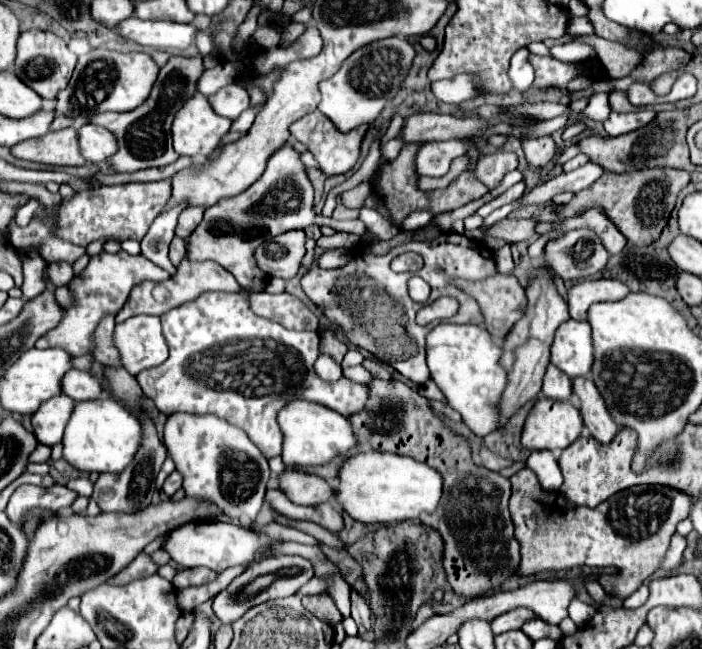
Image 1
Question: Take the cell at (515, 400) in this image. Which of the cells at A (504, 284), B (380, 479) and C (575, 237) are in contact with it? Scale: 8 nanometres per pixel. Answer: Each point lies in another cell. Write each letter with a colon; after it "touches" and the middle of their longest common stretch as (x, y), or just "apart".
A: touches (519, 319)
B: apart
C: touches (548, 269)

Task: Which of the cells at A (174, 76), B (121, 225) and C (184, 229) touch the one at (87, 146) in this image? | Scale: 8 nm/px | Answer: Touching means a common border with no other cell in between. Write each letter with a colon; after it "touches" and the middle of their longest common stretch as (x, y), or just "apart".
A: touches (112, 133)
B: apart
C: apart

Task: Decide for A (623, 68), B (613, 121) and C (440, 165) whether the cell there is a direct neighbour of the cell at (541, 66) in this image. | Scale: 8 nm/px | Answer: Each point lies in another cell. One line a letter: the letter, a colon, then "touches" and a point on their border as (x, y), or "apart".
A: touches (602, 65)
B: apart
C: apart

